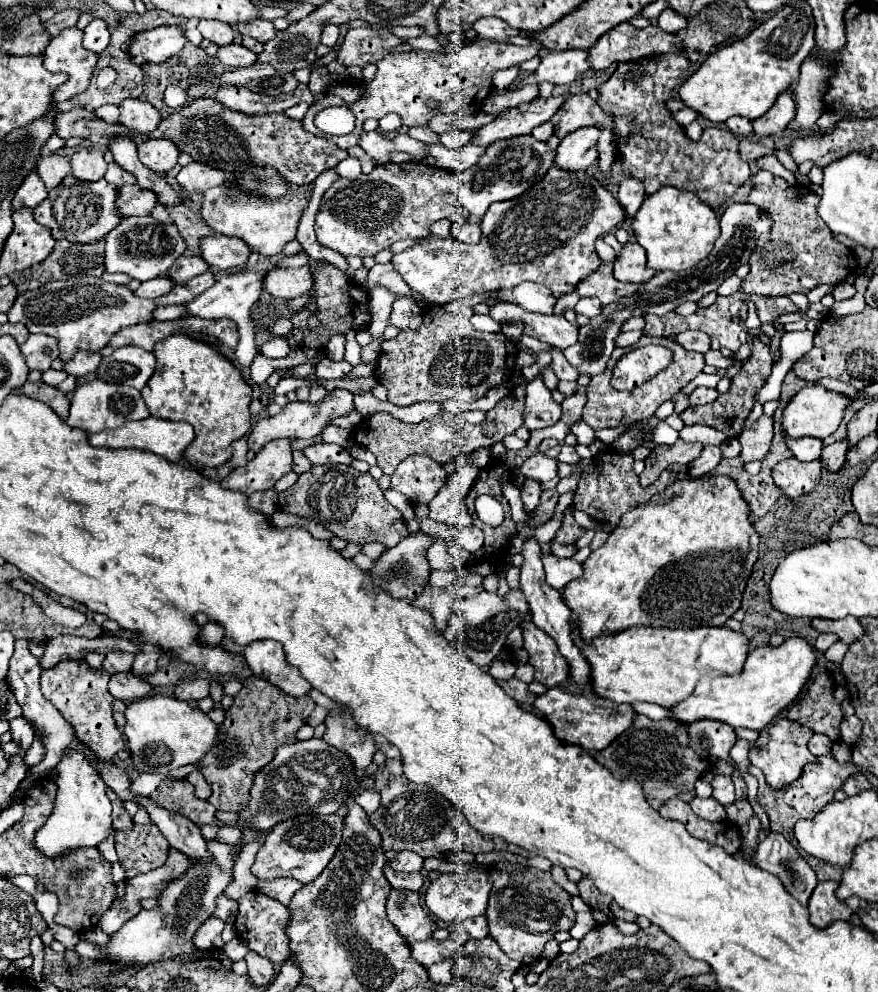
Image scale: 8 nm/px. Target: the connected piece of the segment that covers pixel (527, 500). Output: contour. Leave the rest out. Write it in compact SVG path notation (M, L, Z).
M526 479L522 486L522 504L528 518L532 516L534 508L538 508L538 502L540 502L540 484L534 484L534 480Z

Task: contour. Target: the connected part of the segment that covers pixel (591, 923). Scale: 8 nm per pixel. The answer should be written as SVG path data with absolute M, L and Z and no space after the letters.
M580 912L580 914L576 916L576 924L574 924L574 928L570 930L570 934L572 934L572 938L582 940L594 926L596 926L596 920L592 918L592 912Z

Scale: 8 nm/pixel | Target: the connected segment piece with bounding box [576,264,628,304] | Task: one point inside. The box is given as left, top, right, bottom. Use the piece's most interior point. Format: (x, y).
(601, 283)

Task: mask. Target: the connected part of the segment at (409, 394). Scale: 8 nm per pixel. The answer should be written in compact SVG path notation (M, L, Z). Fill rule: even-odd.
M482 292L444 306L428 306L420 328L402 330L396 338L381 344L376 380L388 388L392 404L412 406L422 400L442 402L446 398L474 402L504 380L508 364L514 364L518 354L516 344L500 332L478 334L470 324L472 306L490 300L502 300L502 294Z

